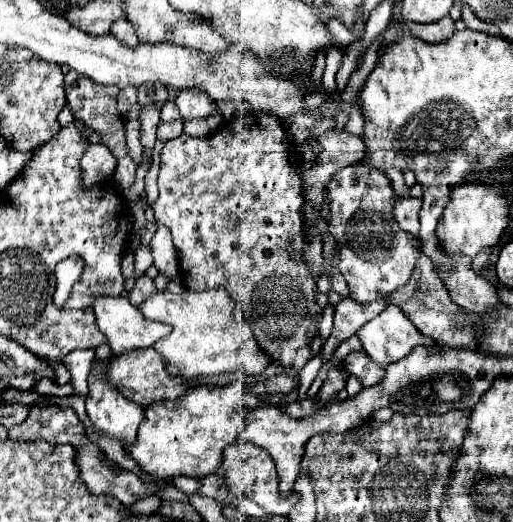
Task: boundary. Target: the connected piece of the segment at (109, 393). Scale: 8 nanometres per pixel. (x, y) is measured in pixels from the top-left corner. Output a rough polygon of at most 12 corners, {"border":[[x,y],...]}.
{"border":[[96,361],[86,411],[98,435],[136,441],[144,409],[102,375]]}

